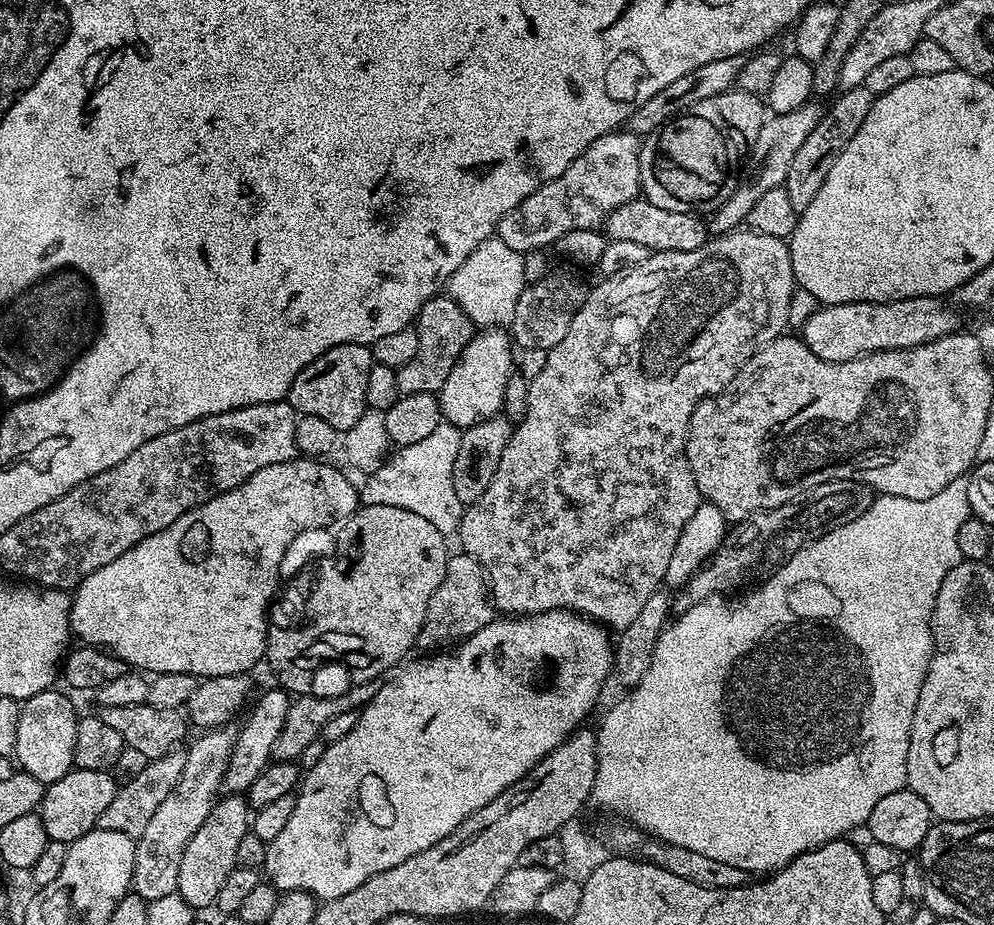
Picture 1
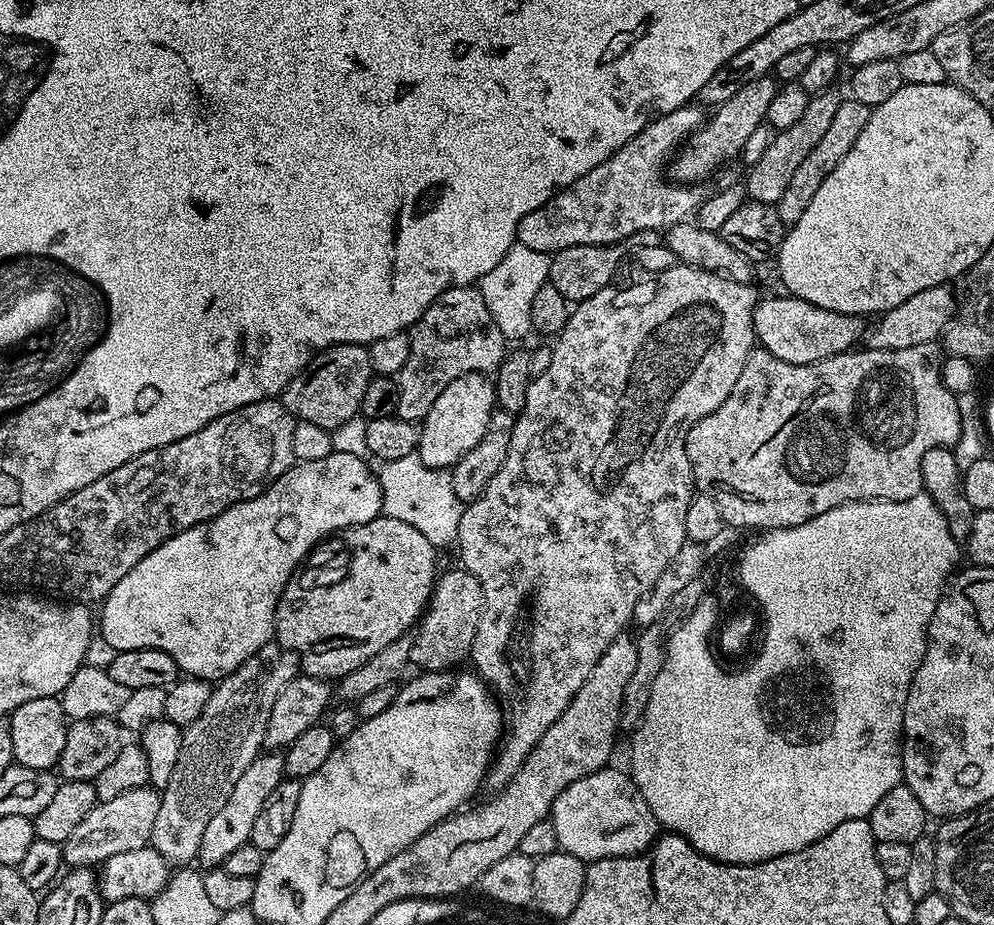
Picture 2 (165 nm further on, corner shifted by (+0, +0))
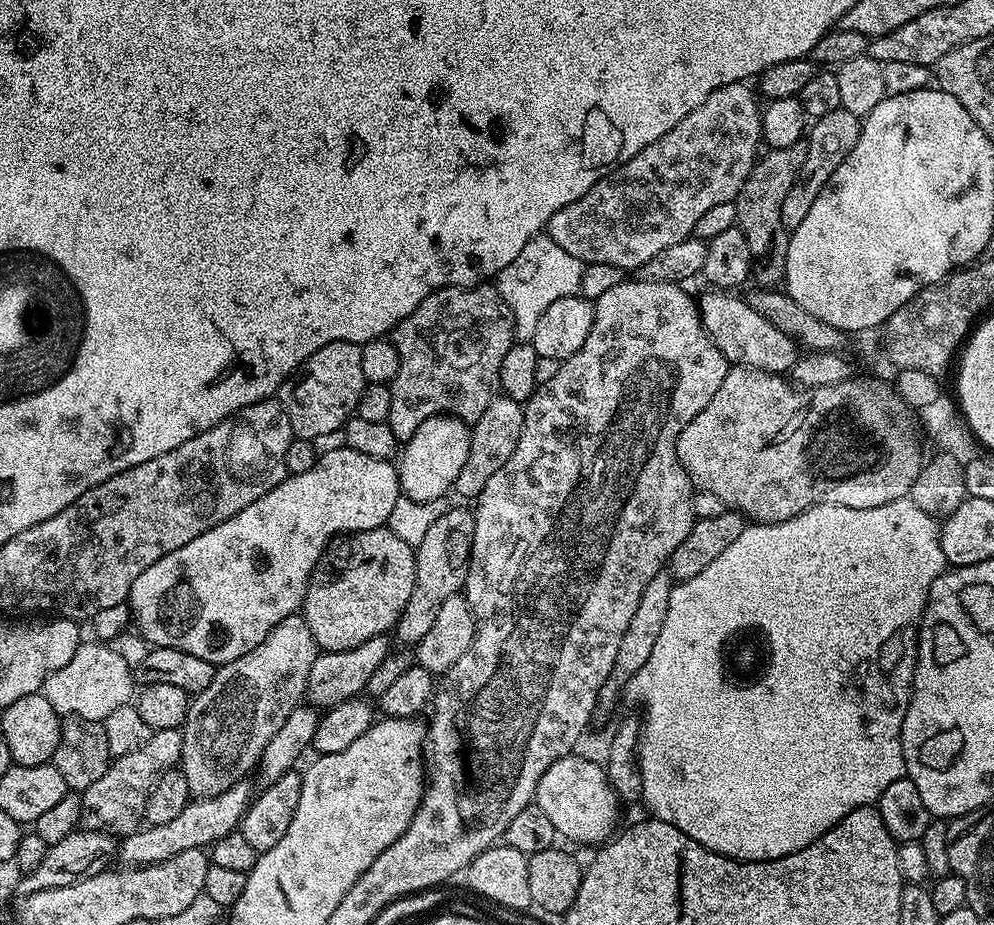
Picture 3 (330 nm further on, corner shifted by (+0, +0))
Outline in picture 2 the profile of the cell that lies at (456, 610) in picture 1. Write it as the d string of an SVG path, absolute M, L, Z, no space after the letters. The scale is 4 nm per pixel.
M455 567L437 575L428 607L424 609L412 636L410 658L420 672L447 672L463 665L460 663L463 660L465 663L472 655L474 634L478 634L478 622L484 612L482 586L467 568Z

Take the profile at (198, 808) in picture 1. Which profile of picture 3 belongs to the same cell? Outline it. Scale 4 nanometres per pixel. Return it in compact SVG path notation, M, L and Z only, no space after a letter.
M297 614L278 622L278 626L274 626L250 654L242 654L242 658L217 667L210 686L191 697L182 725L184 737L178 767L184 773L186 786L193 797L218 794L245 779L259 765L266 742L278 734L282 722L290 718L292 711L301 707L308 690L310 666L317 654L314 634L310 634L310 626L306 626L303 615Z

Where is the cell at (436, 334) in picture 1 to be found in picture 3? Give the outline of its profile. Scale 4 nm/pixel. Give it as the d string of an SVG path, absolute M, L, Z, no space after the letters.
M495 286L471 288L440 288L431 292L390 333L392 345L398 350L398 374L391 382L392 401L387 424L397 441L406 442L431 416L456 416L465 422L482 418L482 410L500 392L500 367L506 350L514 342L516 327L510 306Z

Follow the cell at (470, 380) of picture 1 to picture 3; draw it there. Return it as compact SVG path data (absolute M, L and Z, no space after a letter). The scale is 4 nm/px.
M431 416L418 426L418 430L403 445L398 456L400 490L407 499L428 503L447 497L456 487L458 473L470 454L472 429L456 416Z

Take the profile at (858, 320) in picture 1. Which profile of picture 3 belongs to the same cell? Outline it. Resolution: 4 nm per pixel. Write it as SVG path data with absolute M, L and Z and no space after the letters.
M708 290L704 297L699 297L698 307L700 310L700 321L704 329L711 336L712 341L722 350L722 354L729 362L736 364L748 364L752 368L764 368L767 372L777 374L787 373L795 366L798 359L798 345L786 333L774 326L774 322L767 321L762 314L758 314L748 305L747 299L738 297L728 290Z

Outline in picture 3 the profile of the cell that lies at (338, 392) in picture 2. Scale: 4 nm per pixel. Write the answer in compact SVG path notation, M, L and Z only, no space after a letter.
M330 342L306 362L302 362L282 382L278 393L280 405L290 418L292 434L298 440L313 440L322 434L339 432L355 413L365 386L362 374L362 350L359 344Z

